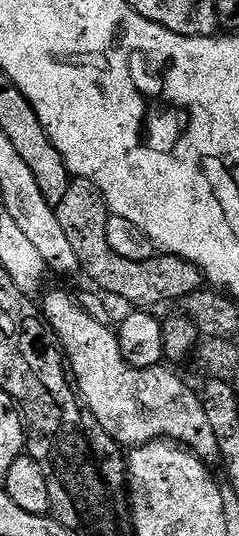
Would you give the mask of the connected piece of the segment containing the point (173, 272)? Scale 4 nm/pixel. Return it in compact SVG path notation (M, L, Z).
M73 177L67 187L67 195L55 207L57 218L66 233L71 247L81 264L80 272L86 273L99 288L121 301L130 301L130 306L141 311L149 311L152 305L161 305L164 301L181 302L184 297L203 288L203 274L195 263L182 257L155 255L149 261L128 261L123 255L111 251L107 243L107 223L110 219L109 208L95 183L85 177Z

